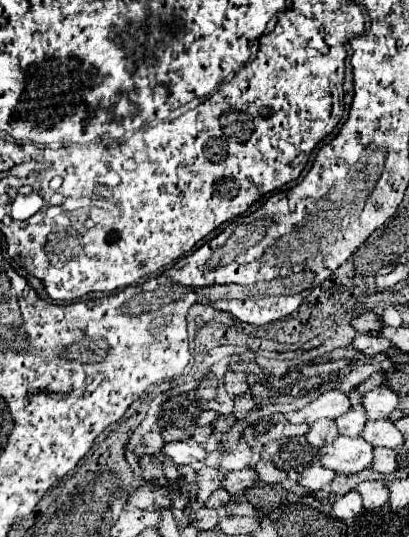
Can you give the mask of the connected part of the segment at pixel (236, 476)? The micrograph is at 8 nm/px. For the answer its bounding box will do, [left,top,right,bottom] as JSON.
[220,469,256,495]

